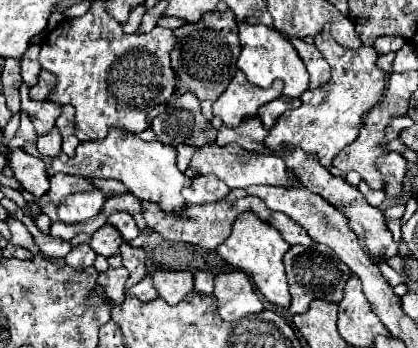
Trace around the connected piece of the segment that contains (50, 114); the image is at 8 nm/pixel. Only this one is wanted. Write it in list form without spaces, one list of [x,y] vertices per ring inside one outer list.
[[[25,82],[21,84],[19,92],[21,92],[21,110],[29,114],[29,118],[31,118],[31,122],[33,122],[39,136],[47,134],[55,126],[55,120],[61,112],[61,106],[55,104],[55,102],[47,102],[47,100],[45,102],[31,100],[29,94],[27,94],[29,86]]]

